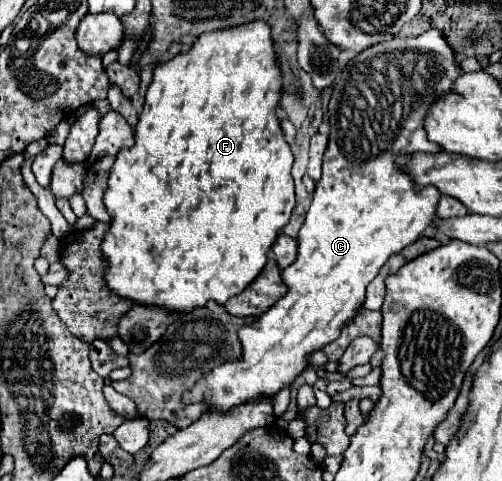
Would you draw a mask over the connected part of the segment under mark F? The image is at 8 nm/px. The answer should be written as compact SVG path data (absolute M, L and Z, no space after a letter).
M253 21L233 29L205 33L195 41L195 45L187 53L181 53L155 69L153 83L147 89L145 107L135 127L135 145L129 149L121 149L117 153L115 163L109 171L107 191L103 195L103 203L107 207L107 213L111 215L109 229L101 243L101 253L109 263L103 281L107 289L111 289L111 293L127 297L137 305L155 305L169 313L189 313L191 309L207 305L207 301L223 305L229 297L239 295L263 271L269 247L279 237L279 231L287 225L291 211L295 207L295 191L291 177L293 153L283 137L279 119L275 115L275 109L279 105L279 93L281 93L281 71L275 61L271 29L263 21Z

